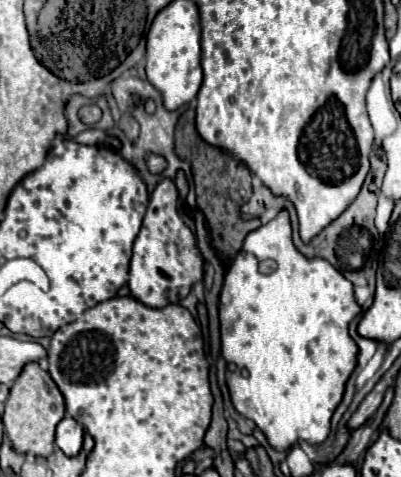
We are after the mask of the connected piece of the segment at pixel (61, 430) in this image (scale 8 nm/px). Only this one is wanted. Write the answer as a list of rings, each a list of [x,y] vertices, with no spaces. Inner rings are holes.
[[[66,415],[56,427],[56,445],[64,451],[64,455],[76,457],[82,451],[82,439],[84,427]]]

